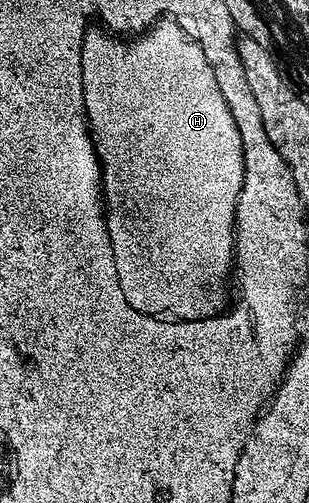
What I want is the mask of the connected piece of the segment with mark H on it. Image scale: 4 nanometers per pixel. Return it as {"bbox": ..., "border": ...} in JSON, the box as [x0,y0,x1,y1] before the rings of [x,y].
{"bbox":[78,17,244,321],"border":[[[164,17],[164,18],[161,18],[161,19],[160,19],[160,20],[159,20],[159,21],[157,21],[157,22],[155,22],[155,23],[153,23],[153,24],[152,24],[152,26],[151,26],[151,27],[149,27],[149,28],[148,28],[148,30],[146,30],[146,31],[142,31],[142,32],[139,32],[139,34],[137,34],[137,35],[136,35],[136,36],[135,36],[135,37],[132,37],[132,38],[129,38],[129,39],[127,39],[127,38],[124,38],[124,37],[117,37],[117,36],[116,36],[116,35],[115,35],[115,34],[112,34],[112,33],[109,33],[109,32],[108,32],[108,31],[107,31],[107,30],[104,30],[104,29],[99,29],[99,30],[100,30],[100,31],[88,31],[88,32],[86,32],[86,33],[85,33],[85,35],[84,35],[84,40],[82,40],[82,41],[81,41],[81,43],[78,43],[78,87],[79,87],[79,90],[80,90],[80,91],[81,91],[81,92],[82,92],[82,94],[83,94],[83,97],[84,97],[84,114],[85,114],[85,116],[86,116],[86,126],[87,126],[87,128],[88,128],[88,130],[89,130],[89,132],[90,132],[90,138],[91,138],[91,140],[92,140],[92,145],[93,145],[93,148],[94,148],[94,150],[95,150],[95,153],[96,153],[96,157],[97,157],[97,159],[99,159],[99,160],[100,160],[100,182],[101,182],[101,184],[102,184],[102,198],[103,198],[103,200],[104,200],[104,210],[105,210],[105,212],[104,212],[104,220],[105,220],[105,221],[106,221],[106,229],[107,229],[107,230],[108,230],[108,236],[109,236],[109,237],[110,237],[110,245],[111,245],[111,246],[112,246],[112,258],[111,258],[111,260],[110,260],[110,263],[111,263],[111,266],[112,266],[112,267],[113,267],[113,268],[114,268],[114,283],[115,283],[115,286],[116,286],[116,287],[117,287],[117,288],[118,288],[118,294],[119,294],[119,296],[120,296],[120,298],[121,298],[121,299],[123,299],[123,300],[124,300],[124,302],[126,302],[126,303],[128,303],[128,304],[130,304],[130,306],[131,306],[131,307],[132,307],[132,308],[133,308],[133,309],[135,309],[135,311],[136,311],[136,314],[137,314],[137,316],[140,316],[140,317],[144,317],[144,315],[156,315],[156,316],[152,316],[152,317],[167,317],[167,318],[168,318],[168,319],[169,319],[169,320],[172,320],[172,321],[203,321],[203,320],[206,320],[206,319],[210,319],[210,318],[213,318],[213,317],[215,317],[215,316],[217,316],[217,315],[219,315],[219,314],[221,314],[221,312],[223,312],[223,311],[224,311],[224,310],[225,310],[225,307],[226,307],[226,304],[224,304],[224,302],[226,302],[226,301],[227,301],[227,299],[228,299],[228,283],[229,283],[229,287],[230,287],[230,280],[231,280],[231,279],[232,279],[232,278],[233,278],[233,275],[234,275],[234,256],[235,256],[235,253],[236,253],[236,202],[237,202],[237,201],[238,201],[238,193],[239,193],[239,192],[240,192],[240,190],[241,190],[241,189],[242,189],[242,181],[243,181],[243,180],[244,180],[244,150],[243,150],[243,149],[242,149],[242,137],[241,137],[241,136],[240,136],[240,134],[239,134],[239,133],[238,133],[238,125],[237,125],[237,124],[236,124],[236,122],[235,122],[235,121],[234,121],[234,117],[233,117],[233,116],[232,116],[232,114],[231,114],[231,113],[230,113],[230,109],[229,109],[229,108],[228,108],[228,106],[227,106],[227,105],[226,105],[226,97],[222,97],[222,89],[218,89],[218,81],[217,81],[217,80],[216,80],[216,74],[215,74],[215,73],[214,73],[214,69],[213,69],[213,68],[212,68],[212,66],[211,66],[211,65],[210,65],[210,61],[206,61],[206,53],[205,53],[205,52],[204,52],[204,50],[203,50],[203,49],[201,49],[201,47],[200,47],[200,46],[199,46],[199,45],[197,45],[197,44],[196,44],[196,41],[195,41],[195,40],[194,40],[194,39],[191,39],[191,37],[189,37],[189,36],[188,36],[188,34],[187,34],[187,33],[186,33],[186,32],[185,32],[185,31],[184,31],[184,30],[183,30],[183,29],[182,29],[182,28],[180,28],[180,25],[179,25],[179,23],[177,23],[177,22],[175,22],[175,21],[173,21],[173,20],[172,20],[172,19],[171,19],[171,18],[168,18],[168,17]]]}

